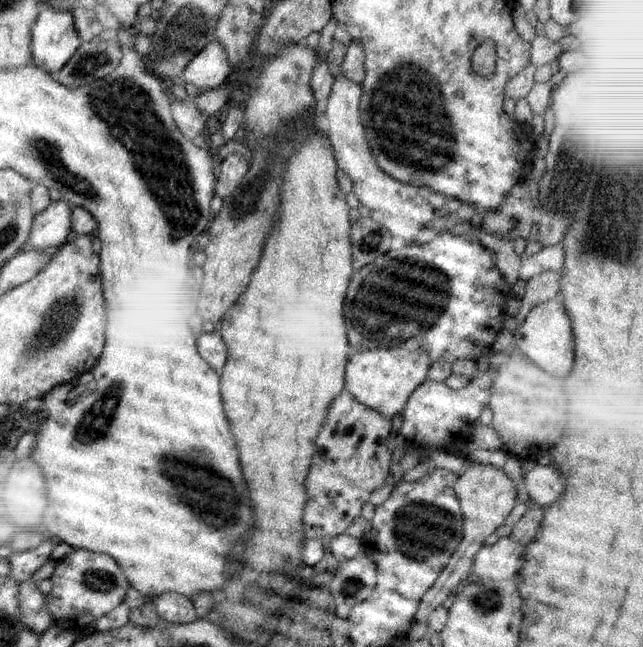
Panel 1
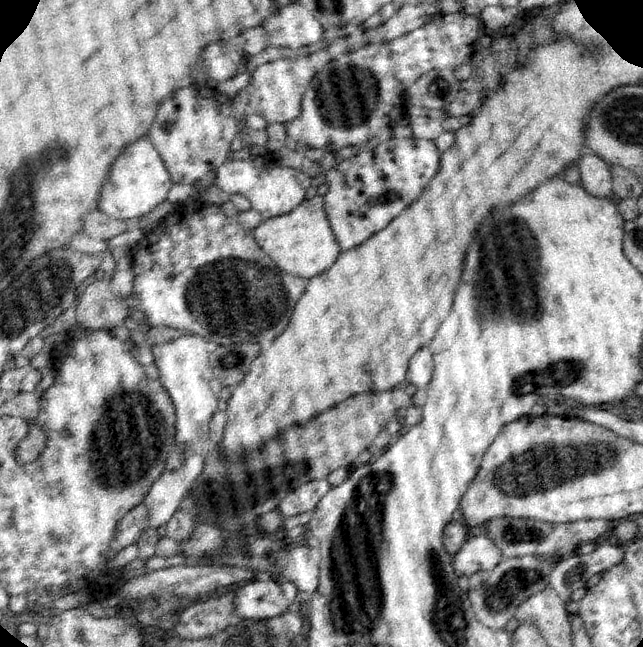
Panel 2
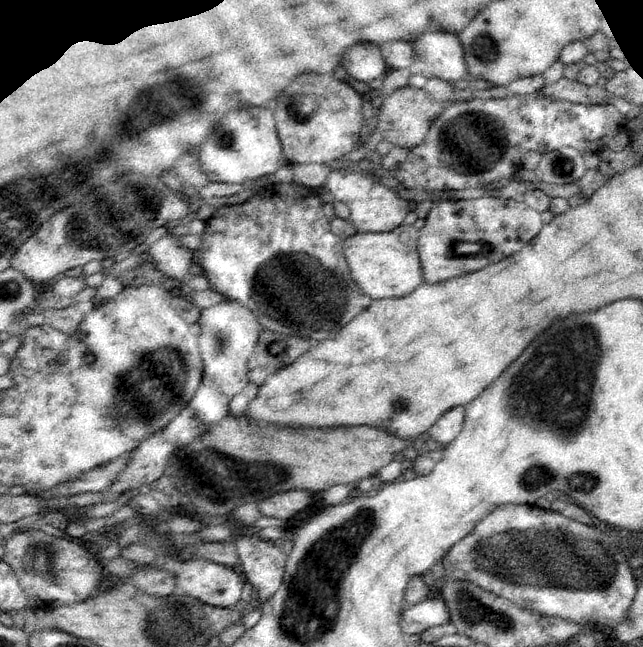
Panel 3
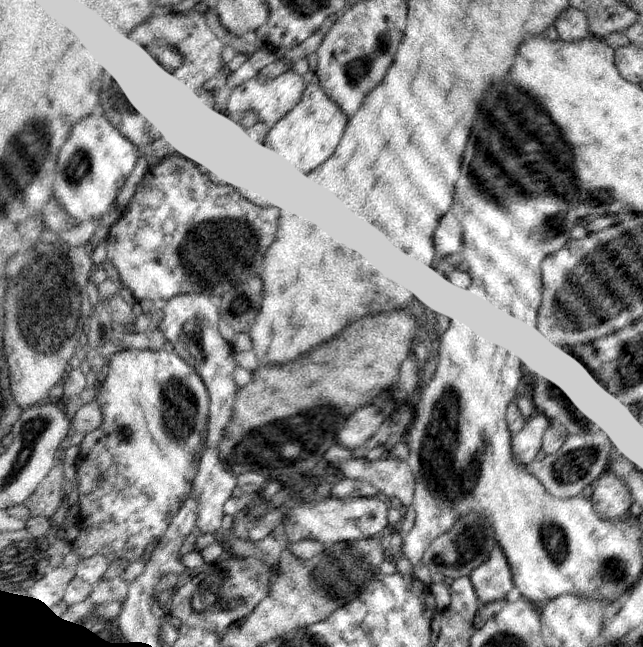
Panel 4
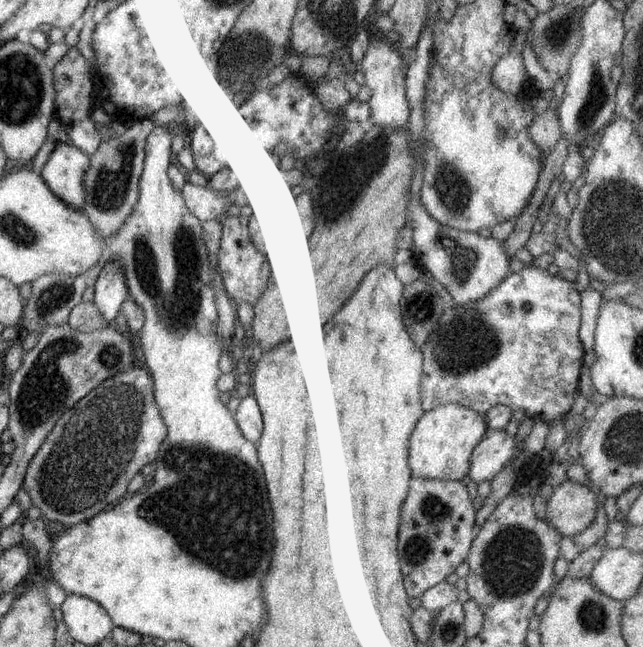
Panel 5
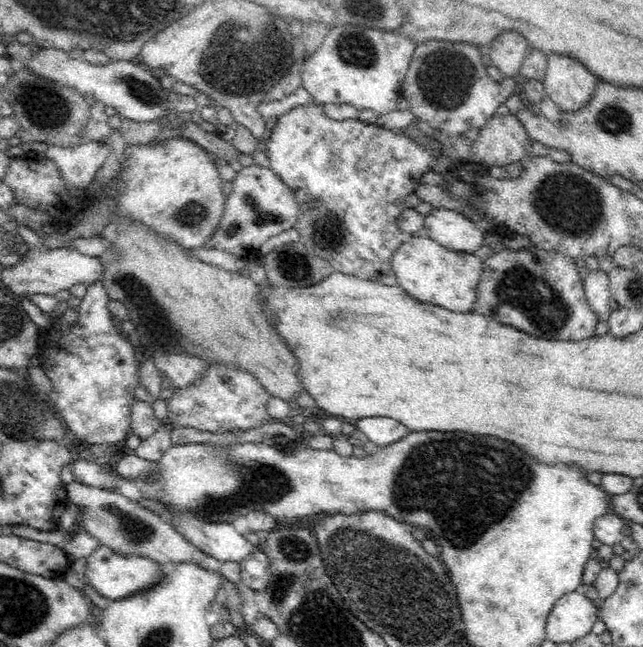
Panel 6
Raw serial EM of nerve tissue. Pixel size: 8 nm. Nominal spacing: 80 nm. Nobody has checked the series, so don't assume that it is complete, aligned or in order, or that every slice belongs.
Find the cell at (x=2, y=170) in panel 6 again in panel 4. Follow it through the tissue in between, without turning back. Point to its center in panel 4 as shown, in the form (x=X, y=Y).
(x=47, y=592)

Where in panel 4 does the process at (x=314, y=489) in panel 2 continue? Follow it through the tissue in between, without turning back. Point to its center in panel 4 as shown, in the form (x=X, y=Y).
(x=359, y=427)

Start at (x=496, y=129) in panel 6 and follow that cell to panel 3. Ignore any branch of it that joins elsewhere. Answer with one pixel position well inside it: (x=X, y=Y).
(x=404, y=118)

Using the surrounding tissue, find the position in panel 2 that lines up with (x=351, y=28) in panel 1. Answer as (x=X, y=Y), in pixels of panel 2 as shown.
(x=124, y=550)

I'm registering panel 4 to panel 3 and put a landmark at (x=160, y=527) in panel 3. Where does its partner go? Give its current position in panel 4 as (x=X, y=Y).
(x=274, y=507)

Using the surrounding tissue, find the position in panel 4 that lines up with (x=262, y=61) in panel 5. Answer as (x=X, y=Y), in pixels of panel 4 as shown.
(x=310, y=569)

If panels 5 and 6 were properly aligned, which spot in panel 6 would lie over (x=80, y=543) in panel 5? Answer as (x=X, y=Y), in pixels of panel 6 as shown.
(x=486, y=617)

